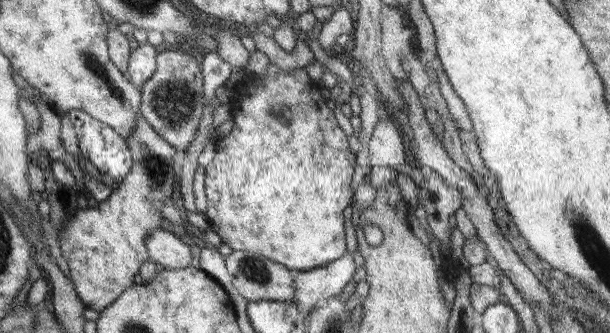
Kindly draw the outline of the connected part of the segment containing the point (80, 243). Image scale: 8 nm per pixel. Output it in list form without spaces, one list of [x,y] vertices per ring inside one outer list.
[[[140,113],[135,116],[134,126],[125,138],[125,143],[131,156],[131,165],[126,176],[121,178],[110,196],[107,196],[106,200],[100,201],[96,208],[80,209],[77,207],[74,216],[63,224],[57,238],[61,255],[68,265],[69,279],[78,300],[85,309],[90,308],[98,313],[116,301],[124,290],[135,285],[134,274],[138,274],[142,264],[150,260],[145,240],[151,230],[161,226],[164,219],[161,208],[163,202],[172,196],[172,186],[174,186],[174,178],[176,178],[176,170],[172,165],[174,148],[152,130]]]

